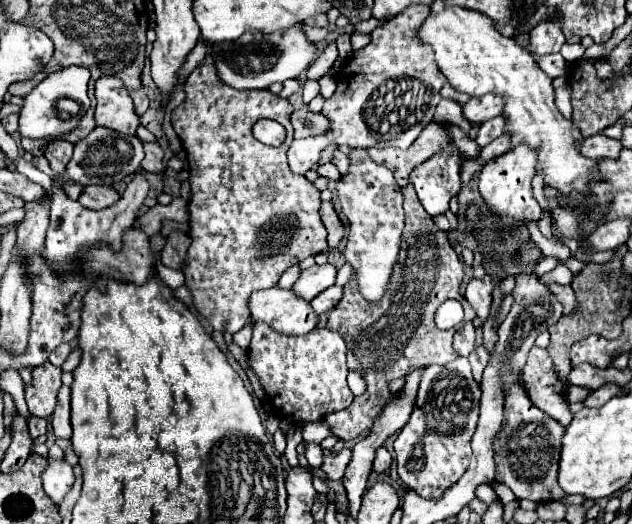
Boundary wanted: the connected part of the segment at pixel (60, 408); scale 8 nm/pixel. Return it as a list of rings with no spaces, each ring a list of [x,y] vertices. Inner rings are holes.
[[[61,387],[57,395],[57,407],[53,411],[53,433],[57,439],[69,439],[71,437],[71,421],[69,421],[69,387]]]

